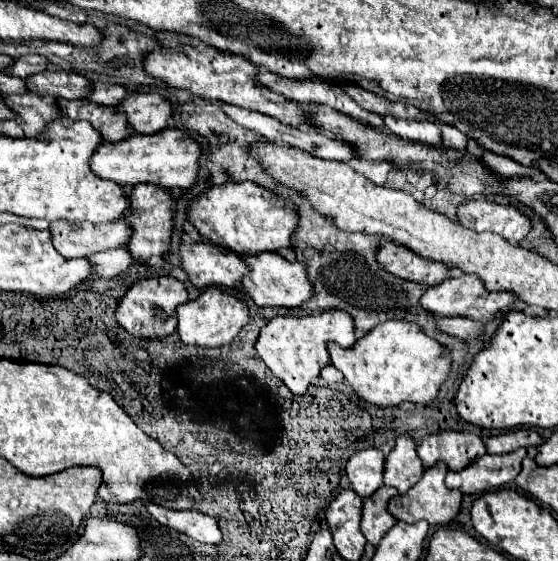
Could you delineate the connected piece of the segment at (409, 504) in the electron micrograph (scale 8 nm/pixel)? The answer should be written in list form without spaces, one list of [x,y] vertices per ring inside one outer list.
[[[438,462],[434,464],[432,468],[426,468],[424,476],[420,478],[420,482],[416,486],[412,486],[412,490],[408,490],[408,494],[404,496],[394,496],[388,504],[388,510],[390,514],[396,518],[396,520],[402,520],[402,522],[408,522],[408,524],[414,524],[414,522],[420,522],[420,520],[426,520],[430,522],[432,526],[440,526],[440,524],[446,524],[450,522],[458,510],[460,510],[460,502],[462,502],[462,494],[460,490],[450,490],[446,484],[444,484],[444,476],[448,472],[448,466],[444,466],[444,462]]]

